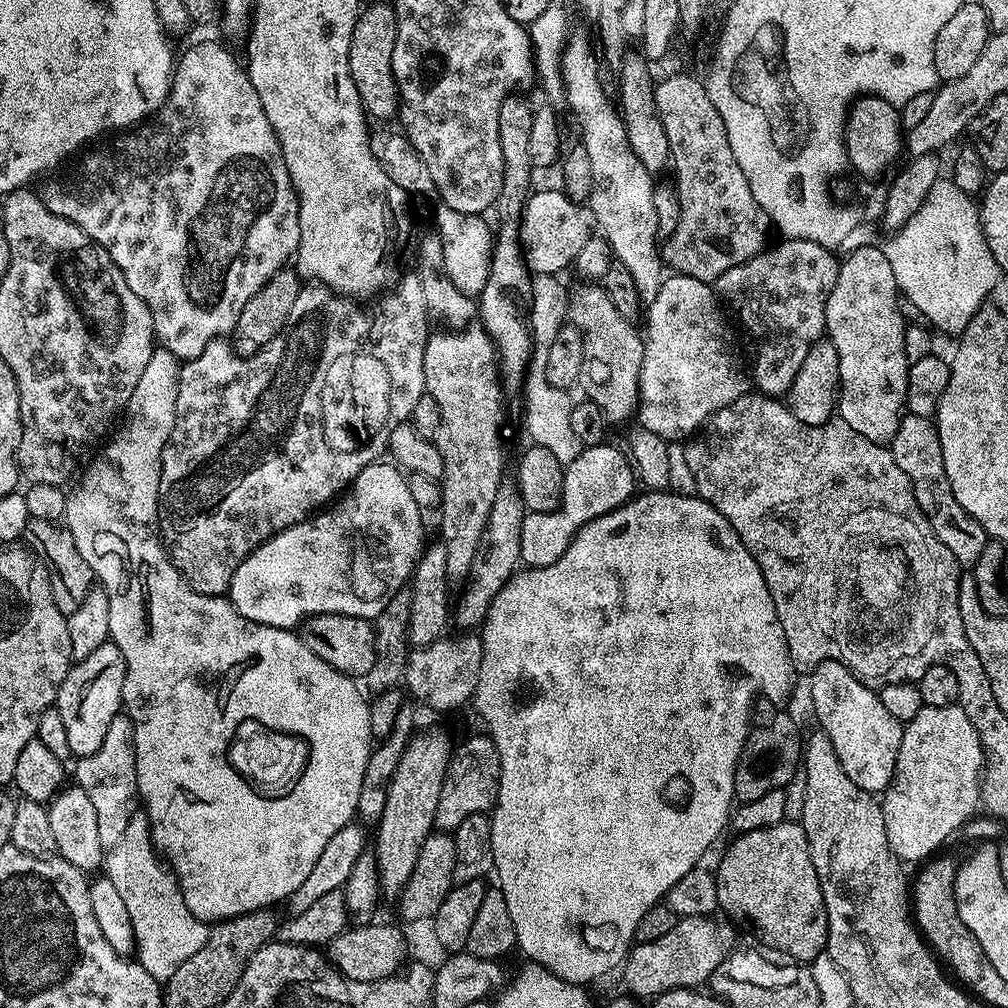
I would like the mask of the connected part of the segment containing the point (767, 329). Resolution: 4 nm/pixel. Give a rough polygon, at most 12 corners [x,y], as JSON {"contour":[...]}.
{"contour":[[787,238],[714,281],[788,392],[825,335],[837,253]]}

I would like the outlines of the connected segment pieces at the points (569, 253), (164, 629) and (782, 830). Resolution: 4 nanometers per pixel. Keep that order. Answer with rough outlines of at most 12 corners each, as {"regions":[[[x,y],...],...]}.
{"regions":[[[561,189],[533,191],[518,225],[533,275],[575,263],[593,210]],[[153,347],[64,520],[110,602],[190,914],[287,901],[357,815],[369,701],[194,591]],[[803,823],[741,832],[719,911],[789,961],[828,947]]]}

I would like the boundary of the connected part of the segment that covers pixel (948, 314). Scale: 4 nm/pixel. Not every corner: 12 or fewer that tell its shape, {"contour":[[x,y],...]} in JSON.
{"contour":[[951,178],[882,244],[899,295],[963,336],[1002,279]]}

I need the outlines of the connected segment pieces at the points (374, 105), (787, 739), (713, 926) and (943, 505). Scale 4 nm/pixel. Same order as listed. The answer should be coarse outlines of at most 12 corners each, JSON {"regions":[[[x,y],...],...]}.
{"regions":[[[367,5],[350,34],[350,74],[373,121],[393,119],[396,9]],[[777,711],[753,727],[734,770],[734,797],[755,802],[802,768],[802,736]],[[685,916],[623,965],[636,998],[699,989],[737,947],[727,919]],[[901,415],[898,470],[938,542],[961,566],[990,537],[954,498],[927,416]]]}

